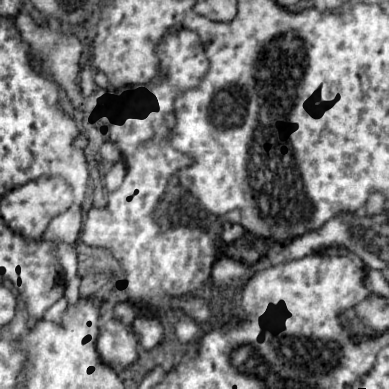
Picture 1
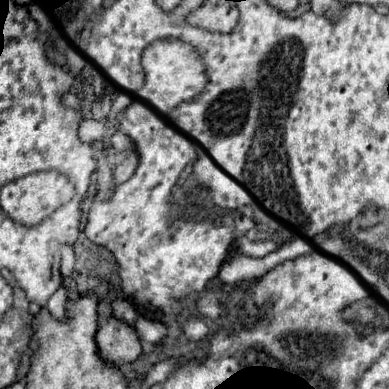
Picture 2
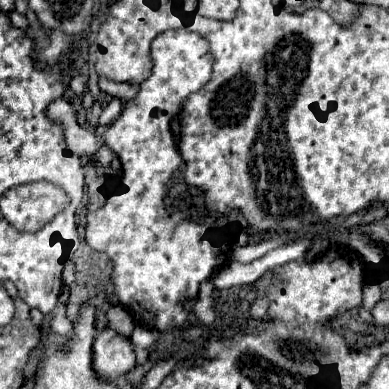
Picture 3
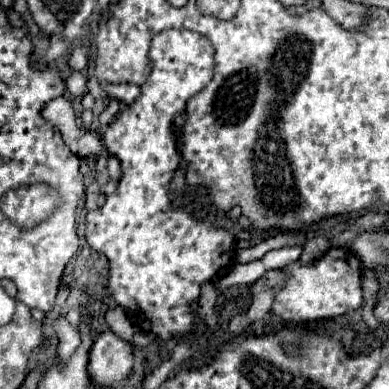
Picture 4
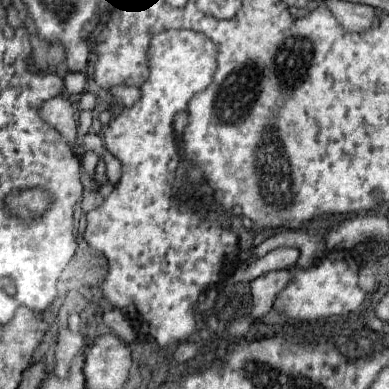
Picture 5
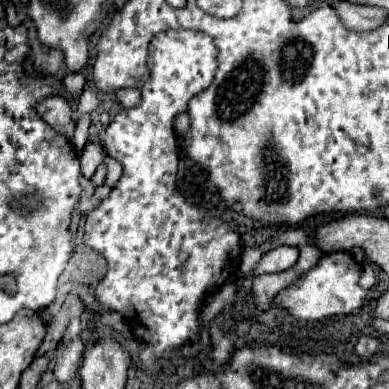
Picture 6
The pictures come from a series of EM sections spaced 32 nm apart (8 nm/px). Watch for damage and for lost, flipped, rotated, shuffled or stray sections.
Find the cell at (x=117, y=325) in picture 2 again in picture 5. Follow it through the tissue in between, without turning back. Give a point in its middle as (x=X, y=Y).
(x=109, y=361)

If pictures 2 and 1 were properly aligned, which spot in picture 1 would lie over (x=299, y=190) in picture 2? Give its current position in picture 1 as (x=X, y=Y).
(x=306, y=181)

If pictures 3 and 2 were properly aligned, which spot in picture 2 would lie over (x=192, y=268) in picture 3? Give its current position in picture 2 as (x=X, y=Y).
(x=199, y=265)

